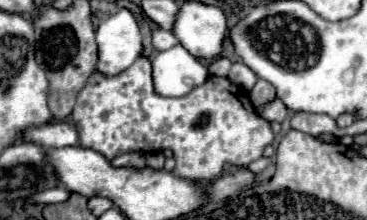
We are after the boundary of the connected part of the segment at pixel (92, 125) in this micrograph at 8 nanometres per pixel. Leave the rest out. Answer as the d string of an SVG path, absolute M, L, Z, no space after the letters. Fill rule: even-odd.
M139 57L139 61L135 61L131 69L119 73L119 77L103 77L99 71L95 71L89 77L87 85L77 95L77 103L73 109L73 123L79 129L81 145L103 153L107 159L113 159L125 151L171 149L175 155L175 175L193 181L217 179L225 163L247 167L251 161L259 159L263 155L265 145L273 143L275 139L271 123L253 109L247 91L241 89L239 85L233 85L227 77L211 75L203 85L195 87L191 93L177 99L159 97L153 91L151 63L145 57Z

